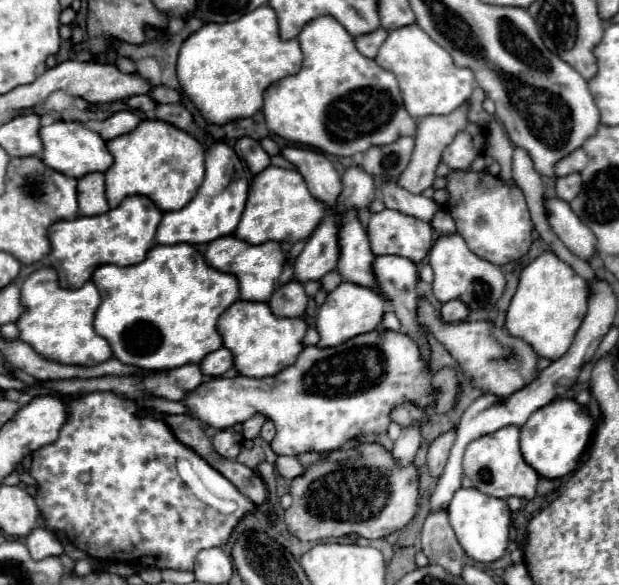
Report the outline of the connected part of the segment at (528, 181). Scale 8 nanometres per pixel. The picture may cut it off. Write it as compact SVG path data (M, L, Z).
M514 149L514 155L512 155L512 173L514 173L514 179L516 179L516 185L524 191L524 197L526 197L526 203L528 203L528 209L530 209L530 215L532 215L532 223L534 223L534 229L538 231L538 235L548 243L548 247L564 261L564 263L568 263L580 277L584 277L586 281L590 279L590 281L594 281L596 279L596 275L594 275L594 271L590 269L590 265L584 261L584 259L580 259L578 255L574 255L572 251L568 251L568 247L564 247L564 243L560 243L560 239L554 235L554 231L550 229L550 225L548 225L548 221L546 221L546 209L544 209L544 201L549 199L550 197L556 197L555 193L555 182L556 178L549 179L545 178L542 175L538 175L536 171L534 171L534 167L532 167L532 161L530 161L530 157L528 157L528 153L524 151L524 149Z

